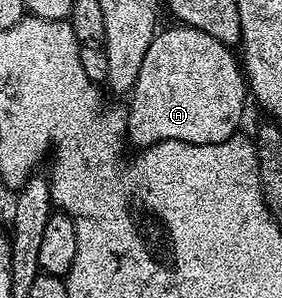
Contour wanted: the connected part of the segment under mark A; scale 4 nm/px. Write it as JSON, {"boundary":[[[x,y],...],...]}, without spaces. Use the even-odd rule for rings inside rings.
{"boundary":[[[174,26],[175,28],[167,28],[156,31],[153,42],[149,42],[149,50],[145,50],[145,58],[141,62],[141,70],[137,70],[137,82],[131,87],[129,93],[129,101],[131,105],[126,105],[125,115],[127,118],[127,134],[126,139],[136,144],[136,149],[142,150],[156,144],[161,140],[180,140],[186,144],[216,144],[217,142],[225,142],[230,136],[236,135],[240,131],[239,123],[243,120],[243,107],[246,106],[247,100],[249,104],[249,89],[245,79],[245,73],[241,67],[241,60],[238,55],[235,56],[228,45],[222,44],[217,38],[213,38],[213,34],[205,34],[205,30],[197,30],[196,28],[188,28],[186,26]]]}

